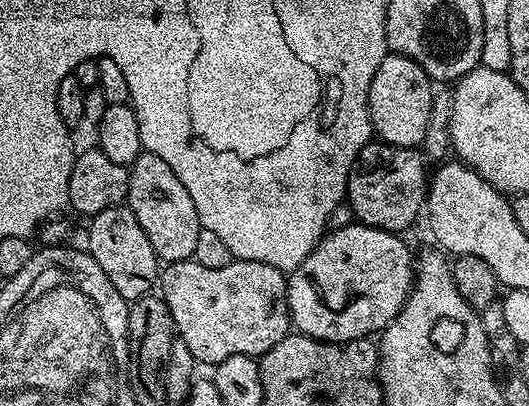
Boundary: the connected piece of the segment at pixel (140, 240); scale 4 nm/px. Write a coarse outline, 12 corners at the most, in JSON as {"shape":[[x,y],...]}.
{"shape":[[125,204],[90,219],[86,253],[122,298],[156,289],[161,263]]}

